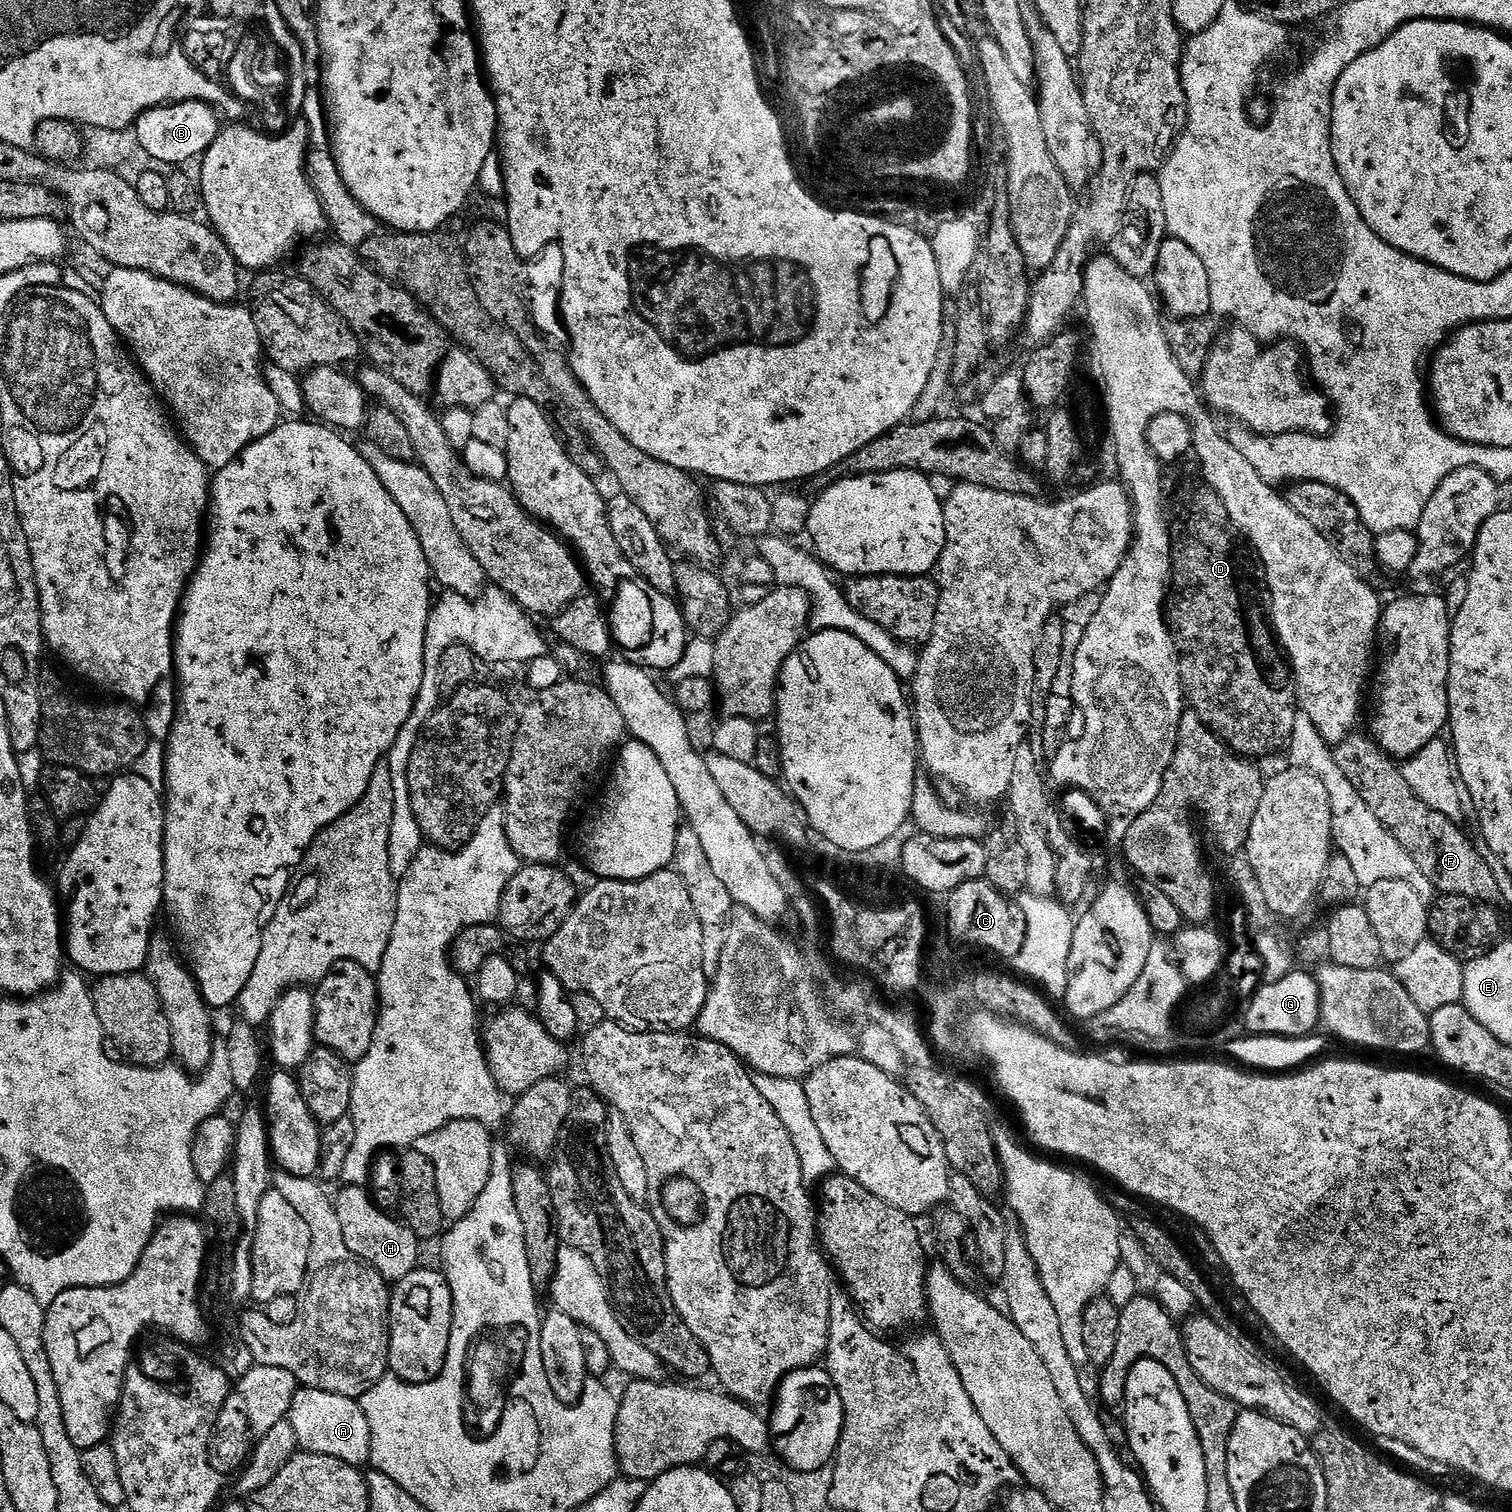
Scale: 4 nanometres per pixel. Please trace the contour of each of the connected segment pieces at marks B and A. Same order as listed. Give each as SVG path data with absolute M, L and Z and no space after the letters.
M184 100L182 103L160 105L157 108L151 108L146 111L136 120L134 125L138 134L138 139L146 151L146 154L151 158L151 161L164 162L166 164L176 164L172 166L182 166L184 162L201 157L205 151L216 140L218 133L222 129L221 122L218 122L219 115L217 111L206 103L200 100Z
M300 1386L294 1394L292 1409L286 1419L294 1426L296 1443L303 1451L338 1458L357 1466L367 1465L371 1461L370 1422L366 1422L366 1414L355 1400Z

